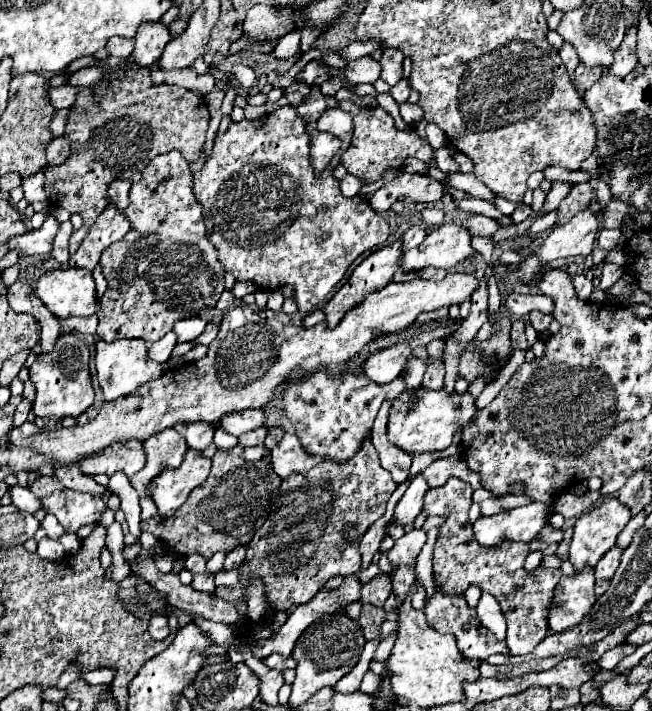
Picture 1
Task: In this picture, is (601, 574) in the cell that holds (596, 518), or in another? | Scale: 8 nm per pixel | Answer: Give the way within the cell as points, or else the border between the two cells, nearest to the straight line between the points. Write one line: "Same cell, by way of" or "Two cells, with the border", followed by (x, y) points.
Two cells, with the border (593, 567), (596, 567), (596, 564), (604, 557), (604, 554), (607, 554), (608, 550), (611, 550), (616, 545)

